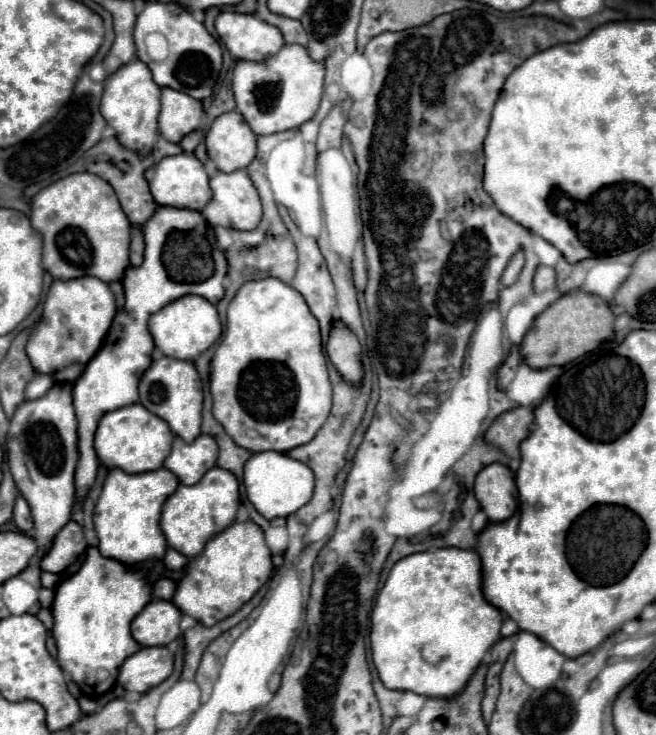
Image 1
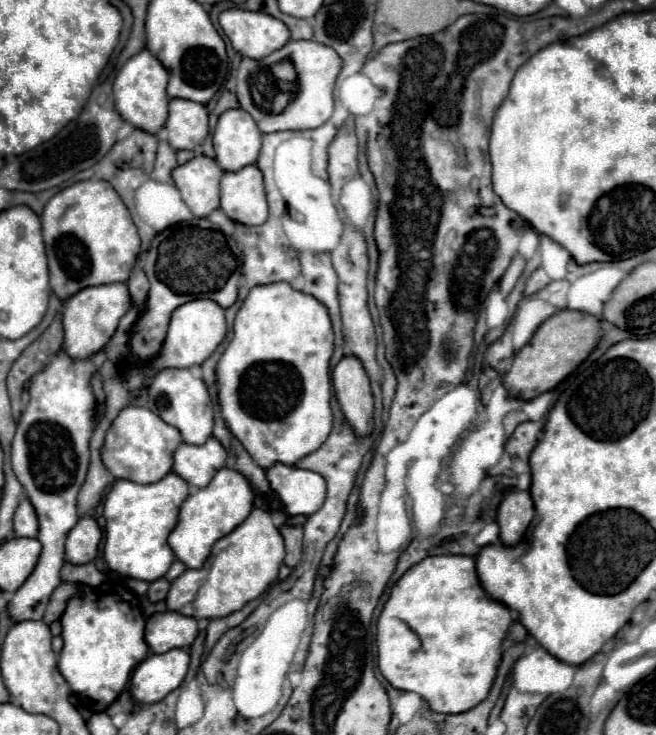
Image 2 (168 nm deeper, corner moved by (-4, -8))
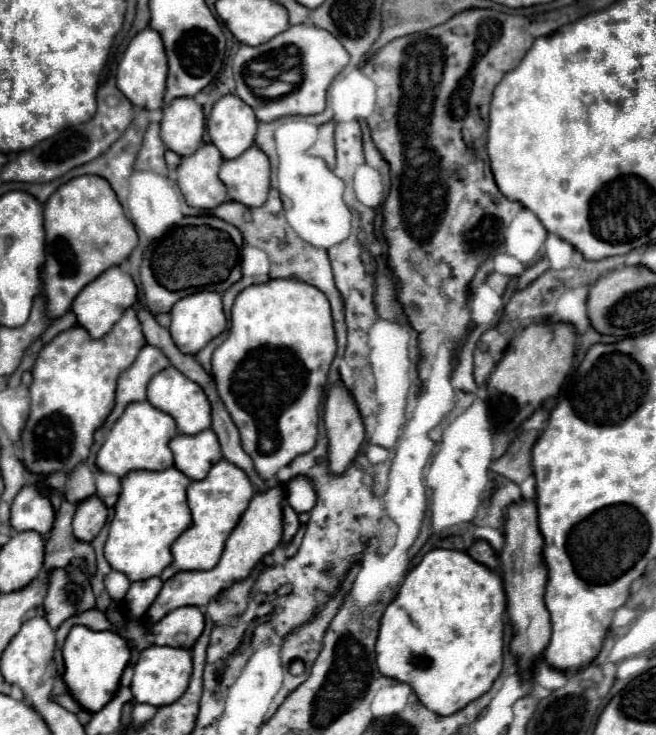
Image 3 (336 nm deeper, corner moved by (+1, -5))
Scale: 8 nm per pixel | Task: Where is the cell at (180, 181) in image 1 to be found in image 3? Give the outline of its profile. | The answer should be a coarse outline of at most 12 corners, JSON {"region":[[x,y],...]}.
{"region":[[214,144],[182,158],[176,182],[192,208],[228,200]]}

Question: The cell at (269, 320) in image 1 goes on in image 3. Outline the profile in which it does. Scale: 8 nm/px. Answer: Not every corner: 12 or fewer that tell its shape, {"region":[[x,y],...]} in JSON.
{"region":[[236,296],[212,376],[262,480],[314,448],[330,304]]}

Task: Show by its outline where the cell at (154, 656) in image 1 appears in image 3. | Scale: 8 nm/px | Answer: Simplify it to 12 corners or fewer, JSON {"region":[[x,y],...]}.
{"region":[[148,646],[134,666],[136,702],[178,700],[192,674],[186,648]]}

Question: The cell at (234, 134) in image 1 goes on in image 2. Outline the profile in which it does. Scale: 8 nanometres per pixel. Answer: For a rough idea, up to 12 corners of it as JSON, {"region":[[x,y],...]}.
{"region":[[227,109],[213,133],[223,171],[257,163],[261,131]]}

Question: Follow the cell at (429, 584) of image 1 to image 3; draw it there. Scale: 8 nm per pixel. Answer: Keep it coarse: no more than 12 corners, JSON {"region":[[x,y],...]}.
{"region":[[434,548],[380,620],[378,670],[454,714],[502,670],[504,584]]}

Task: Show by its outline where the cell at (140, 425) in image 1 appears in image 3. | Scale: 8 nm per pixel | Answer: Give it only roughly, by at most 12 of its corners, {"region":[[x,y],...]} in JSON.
{"region":[[132,402],[96,464],[118,478],[174,464],[174,418]]}

